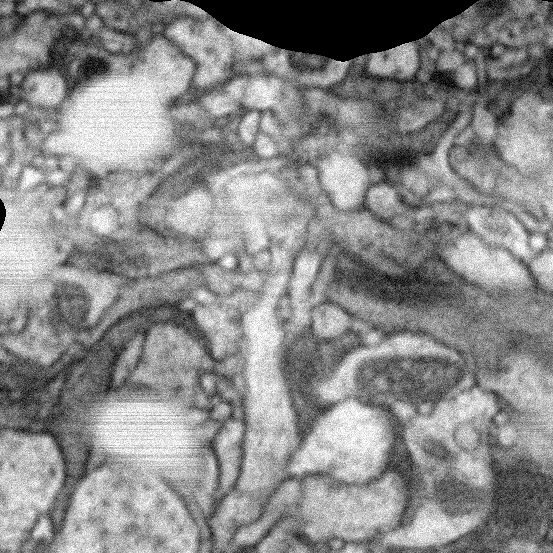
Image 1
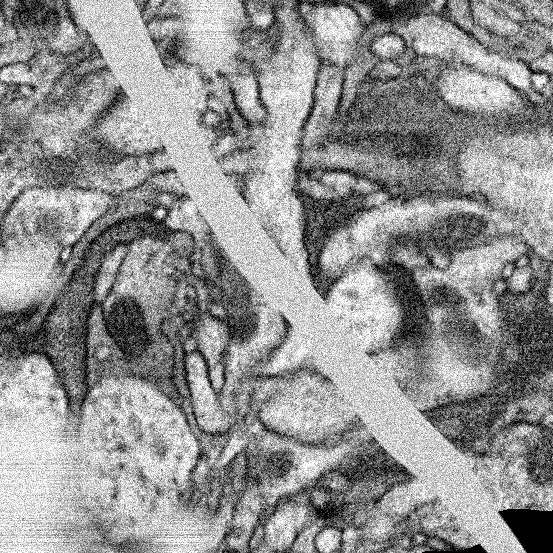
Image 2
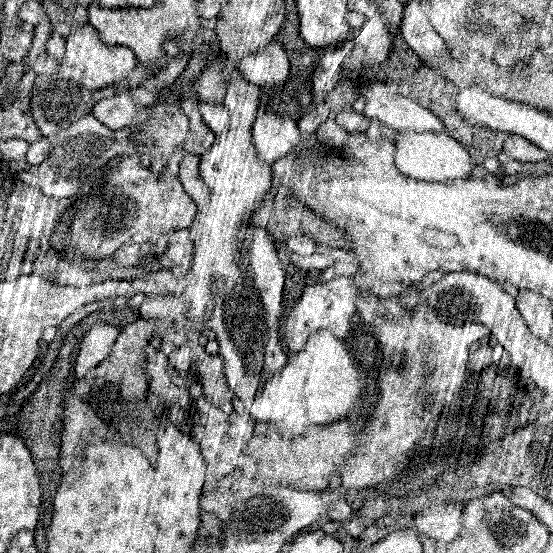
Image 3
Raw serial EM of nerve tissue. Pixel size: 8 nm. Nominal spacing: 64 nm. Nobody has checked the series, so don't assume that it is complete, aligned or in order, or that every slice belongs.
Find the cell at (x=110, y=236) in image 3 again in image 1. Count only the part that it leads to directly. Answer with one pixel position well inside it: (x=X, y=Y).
(x=189, y=214)

